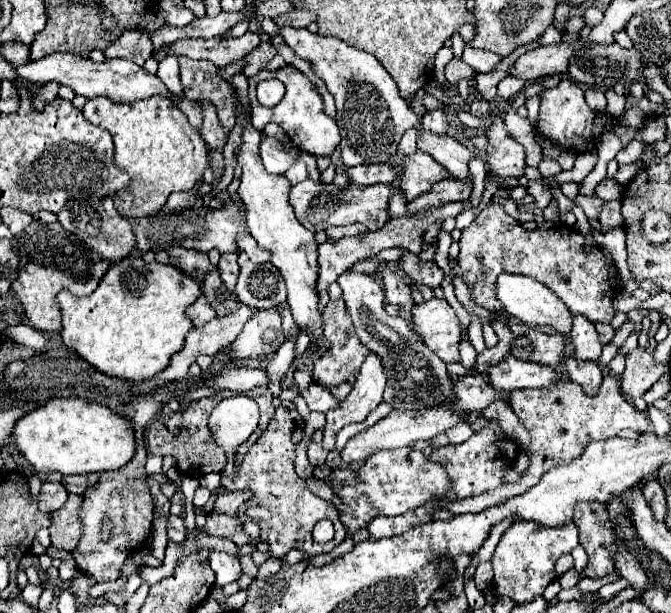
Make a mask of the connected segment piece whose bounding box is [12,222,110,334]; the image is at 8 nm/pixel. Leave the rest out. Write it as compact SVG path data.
M32 222L24 232L12 238L12 248L20 258L20 272L12 284L16 298L24 306L28 324L42 332L60 332L62 316L56 302L56 294L60 290L70 290L76 296L90 296L96 288L110 262L102 260L92 248L82 244L74 234L66 232L58 222L56 224L40 224Z

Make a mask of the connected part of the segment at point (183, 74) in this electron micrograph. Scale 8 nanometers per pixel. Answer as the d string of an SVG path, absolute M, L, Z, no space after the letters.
M178 58L180 78L188 100L210 100L216 106L218 118L226 134L234 128L234 90L218 76L218 68L206 60Z

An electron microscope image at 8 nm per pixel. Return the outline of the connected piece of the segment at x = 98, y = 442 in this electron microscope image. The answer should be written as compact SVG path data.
M50 400L38 406L36 410L26 412L14 424L12 442L40 474L60 472L66 476L66 474L106 472L106 470L122 468L134 456L134 436L130 432L130 424L126 424L122 416L114 416L110 408L102 408L102 404L90 404L88 400Z

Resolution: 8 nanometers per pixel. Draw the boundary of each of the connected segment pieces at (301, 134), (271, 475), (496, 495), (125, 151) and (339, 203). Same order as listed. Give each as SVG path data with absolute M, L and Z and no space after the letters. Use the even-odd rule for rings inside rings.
M284 66L274 72L262 70L256 76L252 76L248 82L250 82L248 98L250 98L250 108L252 108L252 124L256 130L262 131L268 122L276 122L282 130L286 130L286 134L292 138L292 144L296 148L300 148L308 154L314 154L314 156L330 156L338 148L340 130L338 130L334 118L330 118L324 112L324 102L322 102L318 88L312 86L300 70L296 70L294 66ZM266 78L278 78L286 86L286 96L274 108L260 106L260 102L256 100L256 86L258 86L258 82L262 82Z
M278 408L274 418L270 420L268 428L262 432L262 436L258 438L258 442L254 446L250 446L244 462L240 468L234 468L232 474L236 474L236 478L232 480L234 486L228 492L238 492L238 490L246 490L250 492L250 502L254 502L254 506L262 506L270 512L268 520L258 520L260 526L260 540L266 542L270 546L270 556L276 560L282 560L292 548L306 552L308 556L316 556L316 554L328 554L335 546L342 543L347 536L346 529L339 520L339 512L333 504L318 498L316 494L312 494L306 486L306 482L296 474L294 470L294 460L296 460L296 444L292 442L292 432L294 432L294 420L290 418L290 412L286 408ZM322 519L329 519L335 528L335 538L326 544L316 544L312 540L312 528L314 524Z
M606 374L602 380L602 386L596 396L588 396L580 384L562 380L562 384L554 388L536 388L536 390L514 390L514 396L510 398L510 406L516 412L516 416L522 420L522 424L532 434L530 442L530 466L524 472L524 478L516 484L500 484L498 488L484 492L474 498L462 498L462 500L448 500L440 502L440 506L452 514L464 514L464 512L480 512L488 506L500 504L502 500L510 496L518 496L518 492L524 492L526 488L532 488L538 484L544 472L556 468L558 464L568 464L576 456L582 454L586 444L594 440L608 440L618 436L620 430L636 430L646 432L650 426L648 416L638 410L632 402L626 400L626 396L620 392L620 382L616 376Z
M96 96L86 102L82 112L92 124L106 128L112 134L114 164L130 176L126 192L132 194L132 200L118 200L118 192L114 194L120 216L152 216L166 204L166 198L172 192L192 190L196 182L202 180L208 168L208 144L168 96L152 96L130 104L116 104L108 96Z
M312 178L294 184L290 190L290 204L294 206L296 218L312 232L326 230L330 226L350 226L354 222L364 224L370 232L380 230L388 220L388 206L394 194L394 184L372 184L372 186L356 186L348 184L340 188L336 184L320 184Z

